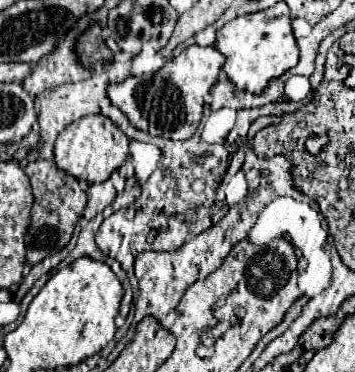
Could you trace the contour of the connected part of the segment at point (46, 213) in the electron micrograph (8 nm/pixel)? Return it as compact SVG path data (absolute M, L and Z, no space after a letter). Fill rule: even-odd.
M53 159L29 161L25 165L25 175L29 177L35 197L35 205L31 209L31 223L25 235L25 263L35 265L45 257L55 255L69 243L75 223L87 205L87 195L79 181L73 175L59 169Z

